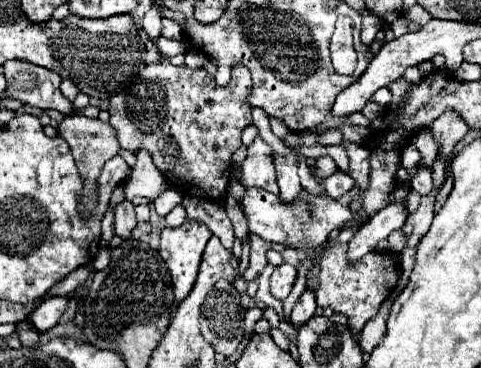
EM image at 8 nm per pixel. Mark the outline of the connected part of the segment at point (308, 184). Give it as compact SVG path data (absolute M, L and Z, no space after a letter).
M303 160L299 164L298 175L300 178L300 183L304 189L307 189L309 193L313 195L325 195L326 191L322 185L319 185L310 175L309 166Z

